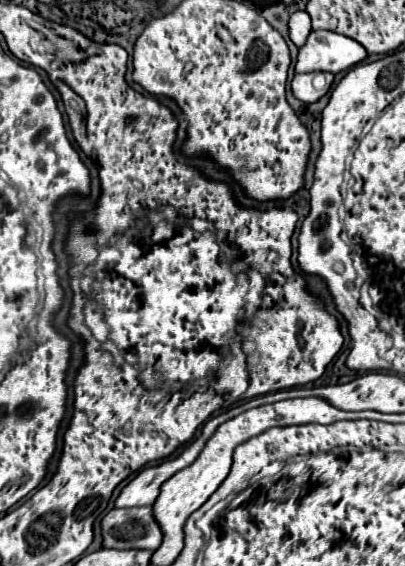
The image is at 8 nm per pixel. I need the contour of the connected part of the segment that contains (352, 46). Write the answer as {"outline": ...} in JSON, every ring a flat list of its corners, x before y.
{"outline":[[312,31,306,45,300,47,296,73,310,71,330,71,340,73,362,63,368,51,354,39,332,33,332,31]]}

